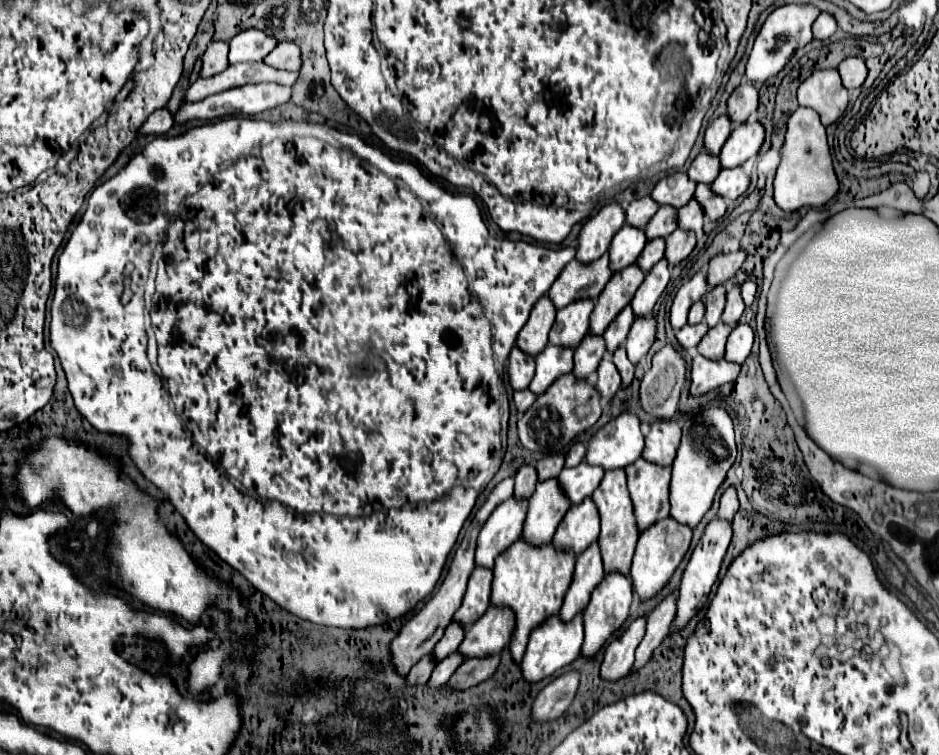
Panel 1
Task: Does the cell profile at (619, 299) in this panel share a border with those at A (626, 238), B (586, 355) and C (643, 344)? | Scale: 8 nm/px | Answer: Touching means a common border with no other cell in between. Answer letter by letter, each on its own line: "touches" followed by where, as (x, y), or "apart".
A: touches (624, 268)
B: touches (594, 334)
C: apart

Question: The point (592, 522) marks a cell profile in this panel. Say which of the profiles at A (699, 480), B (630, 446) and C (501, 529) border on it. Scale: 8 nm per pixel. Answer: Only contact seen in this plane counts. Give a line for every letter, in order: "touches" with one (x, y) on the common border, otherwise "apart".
A: apart
B: apart
C: apart

